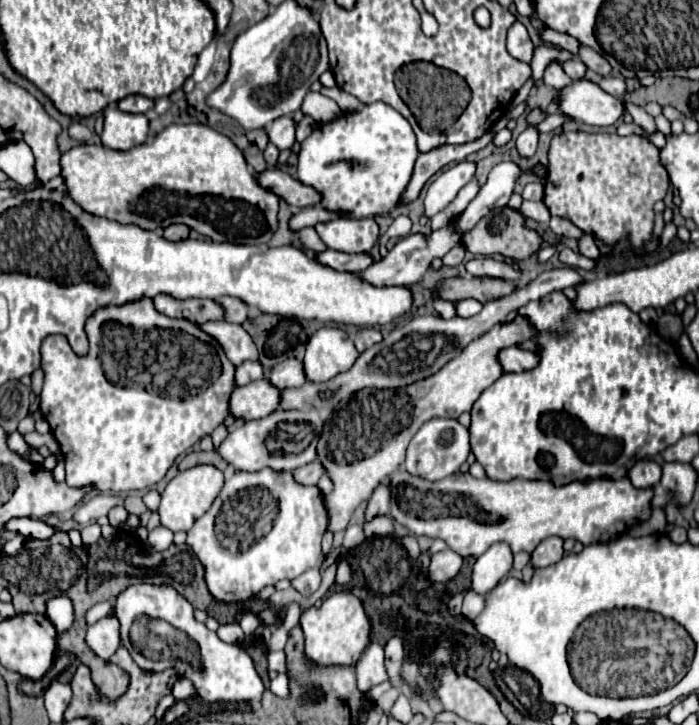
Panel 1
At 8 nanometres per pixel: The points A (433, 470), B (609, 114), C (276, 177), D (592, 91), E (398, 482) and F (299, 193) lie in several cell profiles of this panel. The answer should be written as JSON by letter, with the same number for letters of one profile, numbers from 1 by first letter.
{"A":1,"B":2,"C":3,"D":2,"E":4,"F":3}

